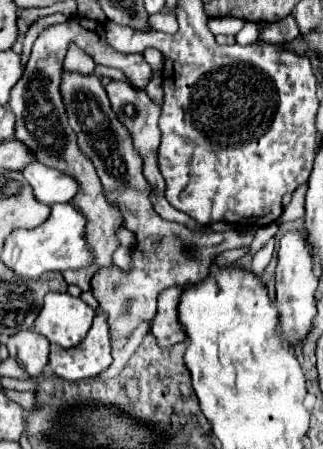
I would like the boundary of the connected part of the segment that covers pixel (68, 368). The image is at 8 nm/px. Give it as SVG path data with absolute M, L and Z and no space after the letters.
M97 314L93 326L85 340L73 348L63 348L51 344L49 366L51 370L65 380L85 380L99 376L111 364L111 342L107 332L107 320L103 314Z

